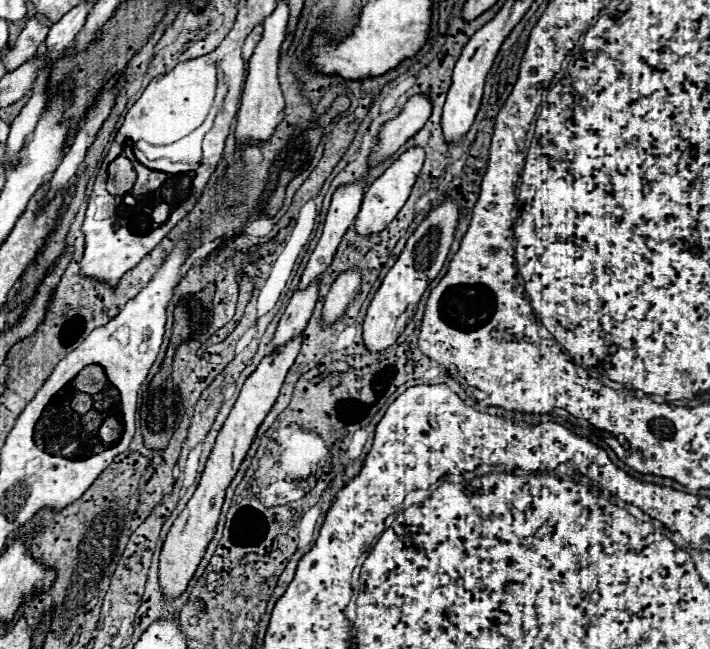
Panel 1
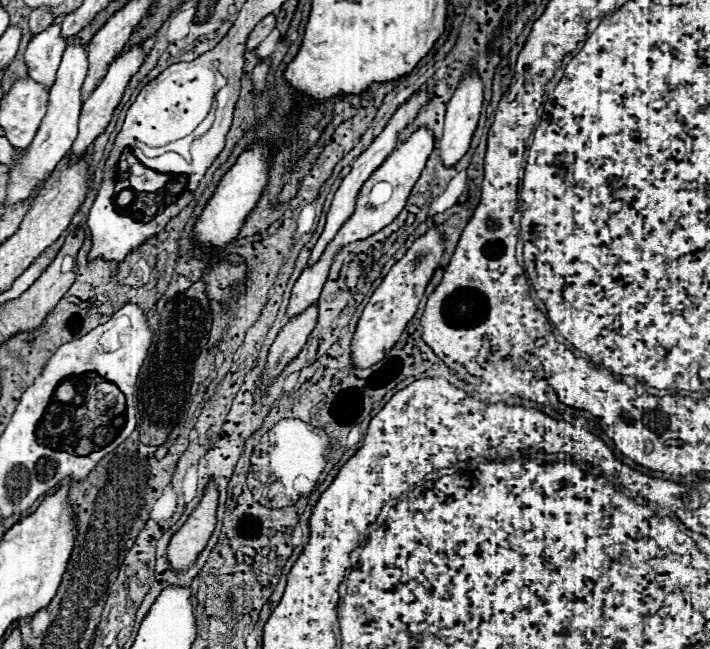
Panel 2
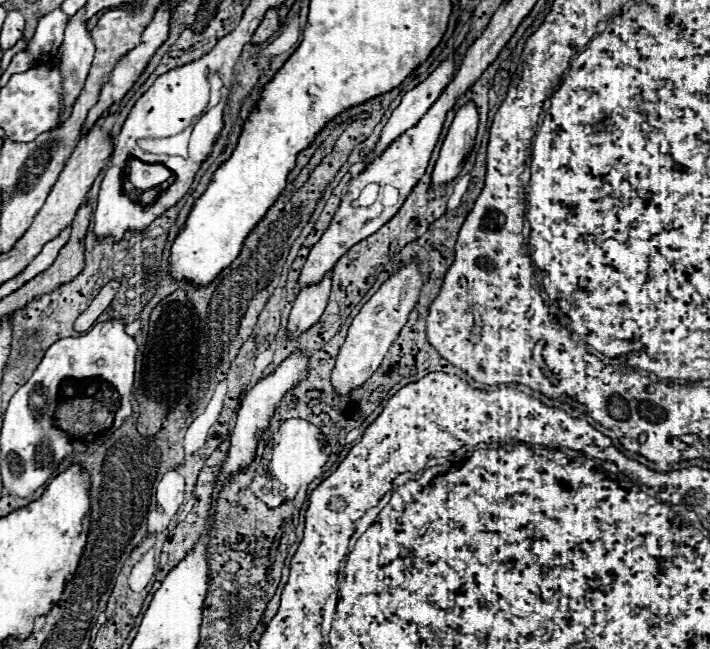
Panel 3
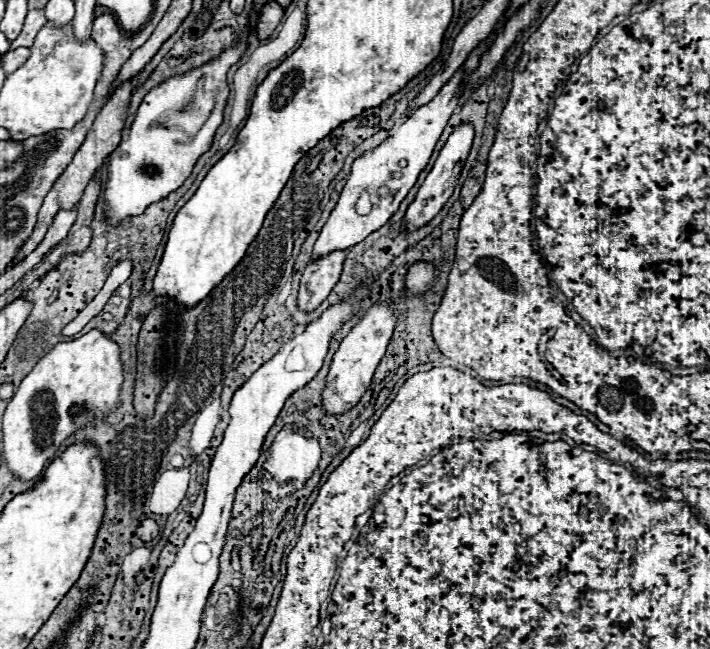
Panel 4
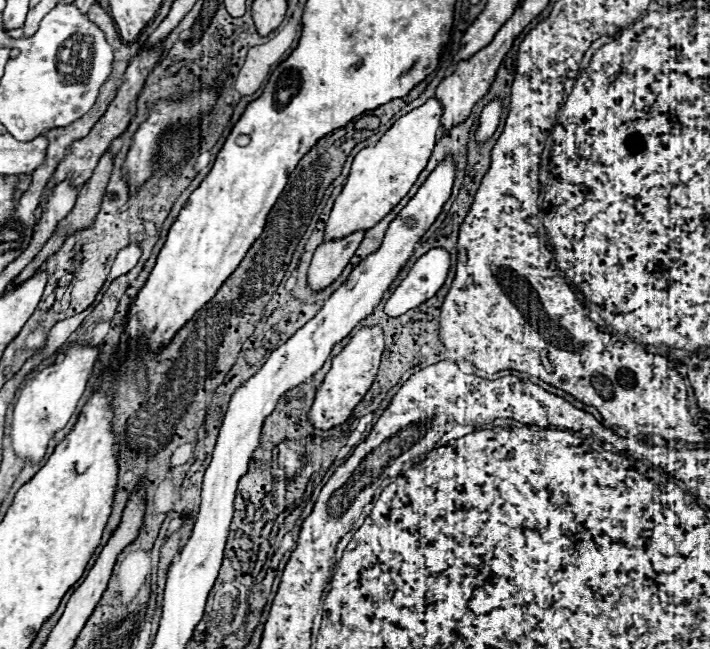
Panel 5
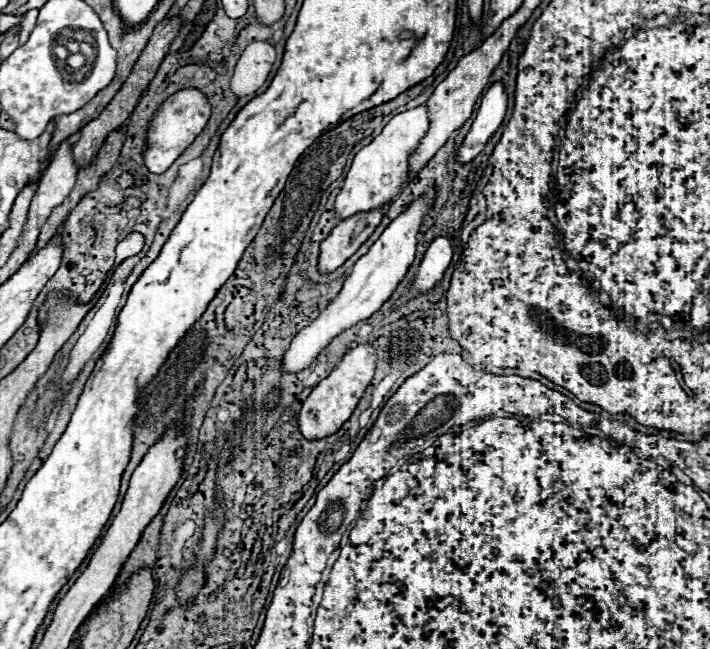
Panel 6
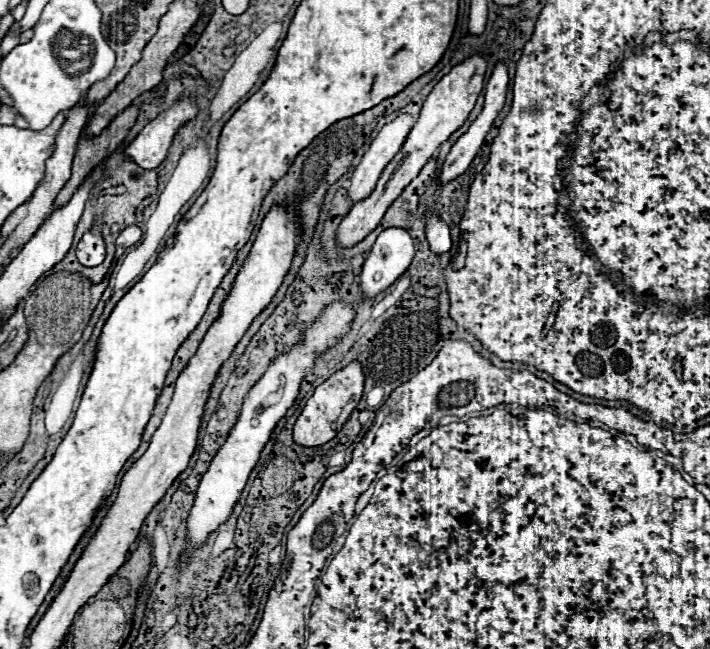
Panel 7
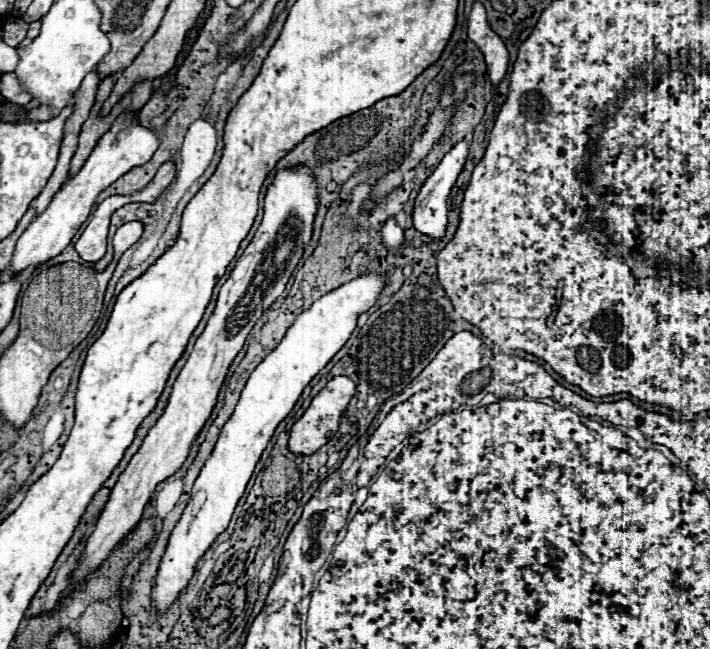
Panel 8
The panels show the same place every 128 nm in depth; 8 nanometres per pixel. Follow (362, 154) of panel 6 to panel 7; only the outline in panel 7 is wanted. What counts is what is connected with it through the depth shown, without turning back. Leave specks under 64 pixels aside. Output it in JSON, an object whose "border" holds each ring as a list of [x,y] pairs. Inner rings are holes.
{"border":[[[404,114],[380,130],[380,134],[370,144],[370,150],[362,156],[360,164],[356,166],[350,178],[352,184],[348,188],[348,196],[352,198],[352,202],[364,200],[372,192],[372,188],[380,178],[380,172],[400,152],[408,132],[412,130],[412,124],[414,124],[414,118]]]}

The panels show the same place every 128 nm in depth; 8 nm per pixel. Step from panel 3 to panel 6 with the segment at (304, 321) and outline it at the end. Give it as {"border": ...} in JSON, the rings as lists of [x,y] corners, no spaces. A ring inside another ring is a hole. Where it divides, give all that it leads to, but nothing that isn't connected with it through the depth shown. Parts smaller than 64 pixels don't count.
{"border":[[[382,204],[380,208],[358,212],[356,216],[342,220],[320,244],[320,272],[334,272],[340,268],[364,244],[364,240],[368,240],[388,208],[390,204]]]}

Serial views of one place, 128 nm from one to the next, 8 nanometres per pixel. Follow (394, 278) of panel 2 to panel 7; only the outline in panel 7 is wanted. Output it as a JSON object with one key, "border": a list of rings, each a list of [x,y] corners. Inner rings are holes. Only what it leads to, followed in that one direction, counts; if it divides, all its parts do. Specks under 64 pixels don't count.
{"border":[[[358,362],[348,364],[340,372],[332,374],[318,388],[314,388],[312,398],[306,402],[302,414],[298,416],[298,420],[294,424],[294,442],[300,446],[306,446],[306,448],[312,448],[312,446],[320,446],[320,444],[326,444],[328,440],[332,440],[340,432],[342,424],[350,418],[356,404],[360,402],[362,388],[364,388],[364,374],[362,374],[362,366]]]}

